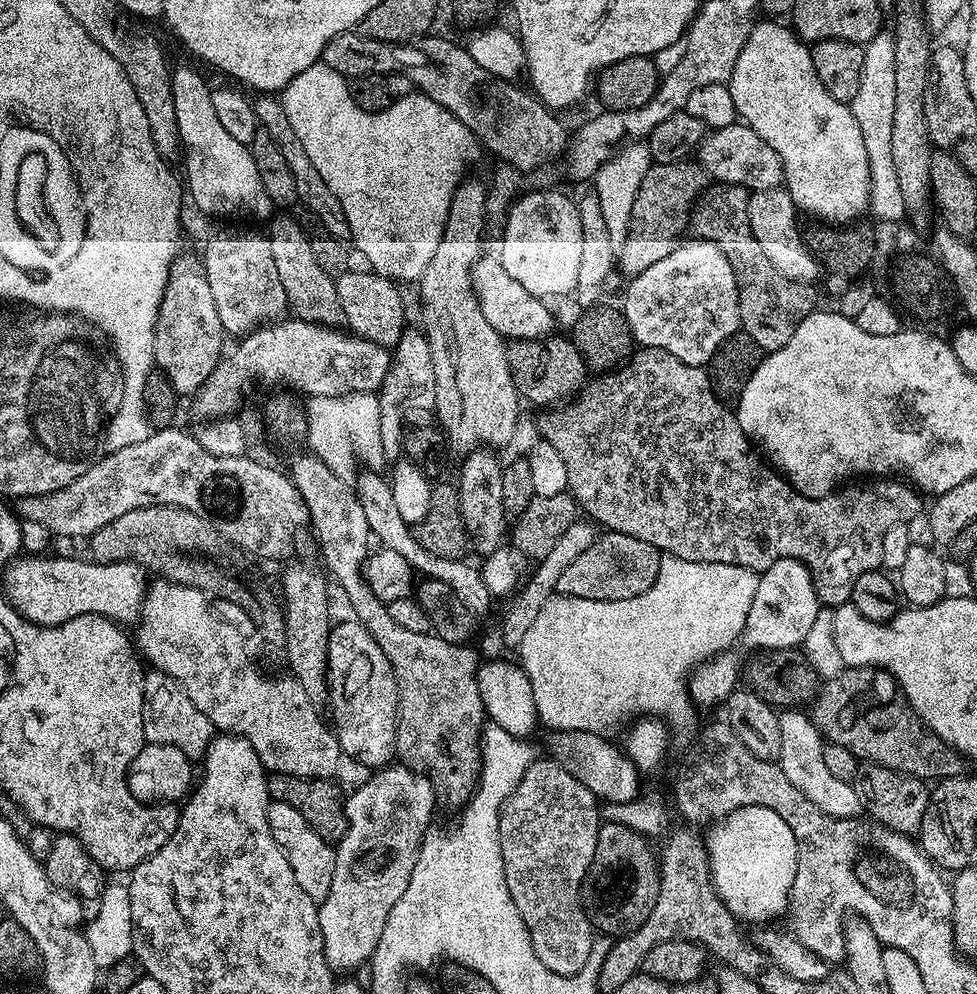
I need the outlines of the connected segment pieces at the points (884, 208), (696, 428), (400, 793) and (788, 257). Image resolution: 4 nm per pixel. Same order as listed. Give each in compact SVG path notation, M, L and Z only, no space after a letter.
M881 30L870 43L863 45L864 61L862 62L862 82L858 86L858 94L854 94L851 102L854 118L858 118L858 130L862 130L862 142L866 146L866 162L870 162L870 198L868 206L871 215L876 215L884 224L892 224L906 215L902 202L902 189L898 187L898 173L894 171L892 143L890 133L894 127L894 36L891 31Z
M640 348L633 351L626 366L597 375L592 379L589 379L582 389L584 425L581 426L580 433L562 433L560 440L555 441L555 446L559 452L564 453L566 470L568 471L568 492L578 501L583 515L595 521L601 529L630 534L630 538L642 538L642 542L650 542L650 546L654 546L661 553L677 556L686 562L733 564L750 568L757 574L779 560L800 560L808 565L816 587L816 596L820 599L821 605L839 606L851 601L852 587L860 575L875 572L881 567L882 537L886 535L886 530L890 530L890 526L901 523L901 521L912 522L912 519L920 512L919 498L921 499L921 497L918 495L917 489L907 483L904 483L905 485L899 484L898 481L892 480L893 478L876 478L871 482L860 482L857 483L860 484L857 488L852 488L849 492L840 493L840 490L836 490L831 496L821 496L818 500L811 500L810 497L803 496L802 493L791 487L775 468L765 463L761 453L757 451L736 420L735 411L728 409L727 412L724 409L727 407L714 394L707 371L695 364L682 362L682 358L674 358L674 354L670 354L666 350Z
M393 762L373 771L364 785L354 789L353 792L347 793L344 801L344 816L348 820L348 828L343 836L339 837L338 843L334 848L336 861L334 862L334 879L330 882L330 894L326 894L326 898L319 901L318 904L320 909L318 922L324 939L324 953L333 973L348 974L351 973L348 972L351 968L356 968L359 964L367 965L371 961L374 954L374 946L378 944L378 938L382 936L382 926L386 926L386 918L390 918L390 910L394 906L394 902L398 902L398 898L402 898L402 893L406 890L406 886L410 886L410 874L414 874L414 862L418 862L418 854L420 853L424 836L430 830L431 824L428 823L432 820L432 811L436 808L436 800L438 800L438 793L432 788L432 782L427 775L423 771L408 767L403 762Z
M783 187L771 188L765 192L752 192L748 198L748 217L750 230L754 230L754 238L758 238L758 246L770 258L774 270L795 284L811 285L812 280L821 279L822 265L814 255L806 240L800 237L800 228L796 225L798 209Z

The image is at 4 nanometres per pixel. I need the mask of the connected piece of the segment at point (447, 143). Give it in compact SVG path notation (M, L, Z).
M323 66L302 70L300 76L295 76L292 82L283 88L278 98L284 105L286 118L290 118L290 122L294 126L294 134L298 134L298 142L302 142L306 154L310 154L310 162L314 162L314 170L318 170L318 174L322 174L322 182L326 182L326 186L330 187L330 194L334 194L334 198L340 200L342 214L345 215L345 220L348 223L349 237L355 240L356 236L356 248L358 251L364 252L364 260L368 263L365 265L371 271L390 281L408 280L411 276L413 279L422 275L426 270L426 262L430 258L434 258L436 244L442 242L442 234L448 220L446 213L450 210L450 202L452 201L452 189L462 179L460 171L467 166L468 160L474 159L478 154L481 155L482 149L476 135L469 132L465 124L458 122L458 118L454 118L454 114L448 113L445 108L438 106L438 102L429 100L423 94L413 94L404 100L393 100L388 107L383 108L380 112L364 112L352 100L349 81L334 70Z

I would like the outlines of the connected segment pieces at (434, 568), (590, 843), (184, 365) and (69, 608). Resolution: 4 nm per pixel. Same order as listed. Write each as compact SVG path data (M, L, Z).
M364 470L356 484L354 482L354 490L363 508L363 513L366 515L368 528L373 537L375 539L377 537L383 547L405 558L413 571L422 572L420 574L429 579L446 582L457 597L461 599L464 606L475 615L482 616L491 602L494 602L494 598L485 584L483 573L477 567L475 569L472 565L466 563L465 559L448 559L442 558L440 555L430 554L418 543L413 529L405 522L395 505L391 483L380 475L382 474L374 470Z
M536 758L526 774L522 774L522 782L518 782L518 786L508 795L508 800L500 809L498 834L506 874L506 890L510 890L510 898L514 898L514 906L518 906L522 922L526 922L534 954L538 954L538 962L542 962L546 970L563 976L573 976L584 969L594 943L594 929L584 913L580 887L590 870L590 862L594 860L594 846L598 846L602 817L596 804L598 805L597 796L589 788L582 786L582 782L574 778L574 774L567 772L551 758Z
M177 255L168 271L168 285L164 288L156 319L154 350L159 371L161 368L165 378L172 383L171 391L195 394L220 363L226 333L222 318L218 318L218 306L214 306L214 294L210 294L210 282L204 277L201 261L184 255Z
M20 554L17 560L15 557L3 569L3 595L29 622L54 628L79 621L76 620L79 616L104 616L121 626L135 625L139 621L146 591L146 572L140 565L133 564L131 560L113 564L83 564L68 556L48 555Z

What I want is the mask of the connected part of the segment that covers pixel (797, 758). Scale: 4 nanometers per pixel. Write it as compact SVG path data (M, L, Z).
M784 710L779 713L778 734L782 734L782 742L778 763L782 774L786 774L789 782L798 790L802 790L802 794L826 815L841 818L859 817L862 812L860 795L849 781L834 778L834 774L830 774L826 762L822 762L822 750L826 741L812 723L811 717L805 713L803 716L802 713L800 710Z

